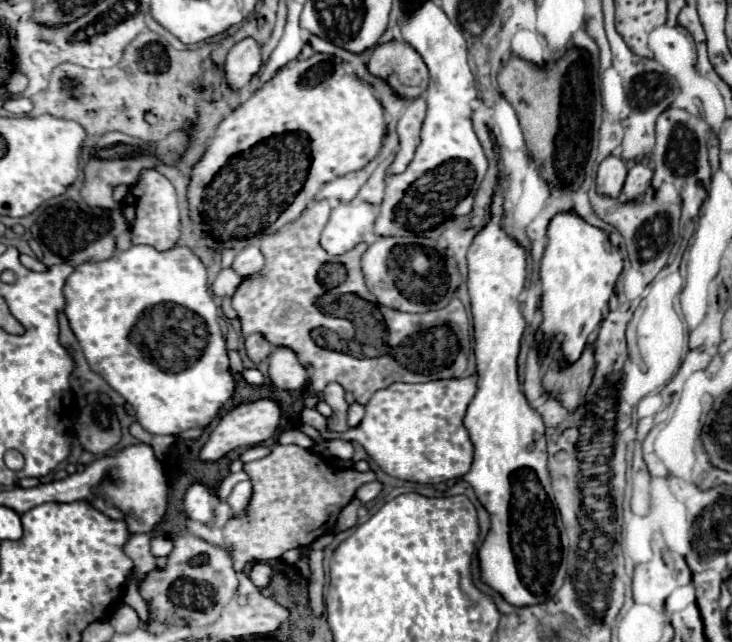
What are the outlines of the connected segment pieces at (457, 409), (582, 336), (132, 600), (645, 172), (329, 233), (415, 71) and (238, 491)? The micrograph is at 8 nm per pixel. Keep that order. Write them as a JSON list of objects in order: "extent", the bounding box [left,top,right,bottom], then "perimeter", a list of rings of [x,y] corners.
[{"extent":[300,374,476,484],"perimeter":[[[476,374],[424,384],[394,382],[392,386],[378,390],[370,398],[370,402],[366,404],[366,416],[360,426],[350,428],[344,434],[332,434],[326,428],[324,416],[316,408],[304,408],[300,418],[304,424],[316,428],[322,440],[342,438],[360,442],[368,456],[394,478],[416,484],[438,484],[444,480],[462,478],[472,466],[474,446],[462,418],[476,394],[476,382]]]},{"extent":[540,212,622,362],"perimeter":[[[558,212],[550,224],[548,224],[548,244],[544,250],[542,266],[540,266],[540,278],[542,278],[542,298],[540,298],[540,308],[542,308],[542,324],[540,330],[544,332],[546,338],[554,338],[562,334],[562,352],[568,362],[576,362],[588,342],[588,336],[596,328],[596,324],[604,316],[604,308],[608,306],[610,296],[614,294],[614,284],[622,272],[622,256],[620,250],[610,242],[610,236],[586,220],[582,220],[576,212]]]},{"extent":[124,576,148,624],"perimeter":[[[134,576],[128,578],[126,582],[126,592],[124,592],[124,602],[128,606],[132,606],[136,612],[138,612],[138,618],[146,624],[148,622],[148,606],[144,602],[144,598],[138,594],[138,588],[136,588],[136,582],[134,582]]]},{"extent":[624,162,652,200],"perimeter":[[[634,162],[632,168],[628,170],[628,178],[624,184],[624,198],[626,200],[636,200],[640,194],[646,192],[646,188],[650,186],[652,180],[652,170],[648,166],[644,166],[642,162]]]},{"extent":[320,200,378,256],"perimeter":[[[362,200],[342,202],[332,208],[332,214],[320,236],[320,246],[328,254],[338,256],[350,252],[360,242],[372,244],[378,238],[374,234],[374,220],[374,204]]]},{"extent":[368,40,428,98],"perimeter":[[[400,40],[378,44],[368,60],[368,70],[390,82],[406,98],[422,96],[428,88],[428,68],[412,46]]]},{"extent":[228,482,252,518],"perimeter":[[[238,482],[230,496],[228,496],[228,504],[232,506],[232,518],[242,518],[246,514],[248,502],[252,496],[252,484],[250,482]]]}]

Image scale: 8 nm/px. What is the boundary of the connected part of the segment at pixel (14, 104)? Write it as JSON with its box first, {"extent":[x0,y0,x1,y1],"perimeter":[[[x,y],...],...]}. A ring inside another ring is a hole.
{"extent":[4,98,34,116],"perimeter":[[[10,98],[10,100],[6,100],[4,108],[6,108],[8,112],[12,112],[12,114],[22,116],[22,114],[28,114],[34,106],[32,106],[30,98]]]}

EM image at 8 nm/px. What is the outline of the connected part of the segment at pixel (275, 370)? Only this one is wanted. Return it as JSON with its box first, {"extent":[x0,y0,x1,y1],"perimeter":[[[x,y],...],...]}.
{"extent":[270,348,308,390],"perimeter":[[[276,348],[270,358],[270,380],[274,386],[282,390],[302,390],[308,384],[308,372],[306,368],[298,362],[296,354],[288,348]]]}

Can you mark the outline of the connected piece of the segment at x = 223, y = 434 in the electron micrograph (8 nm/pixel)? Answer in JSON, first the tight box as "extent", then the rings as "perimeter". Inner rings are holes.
{"extent":[200,400,280,462],"perimeter":[[[256,400],[252,404],[240,404],[228,414],[220,418],[216,428],[210,432],[206,444],[200,450],[200,460],[202,462],[216,462],[222,456],[226,456],[230,450],[240,448],[240,446],[256,446],[266,440],[270,440],[278,428],[280,422],[280,408],[272,400]]]}

